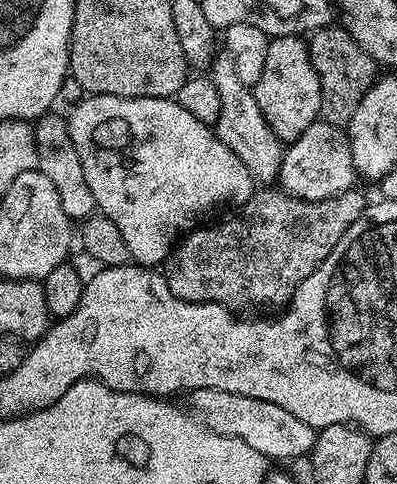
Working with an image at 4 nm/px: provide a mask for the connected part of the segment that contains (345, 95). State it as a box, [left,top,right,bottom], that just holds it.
[308,24,379,127]

